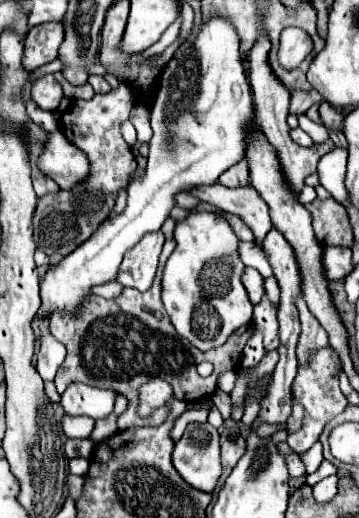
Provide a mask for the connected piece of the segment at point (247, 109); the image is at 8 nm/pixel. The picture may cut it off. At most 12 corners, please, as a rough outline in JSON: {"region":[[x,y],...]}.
{"region":[[203,22],[151,108],[147,170],[41,282],[75,312],[177,192],[245,160],[257,128],[239,34]]}

